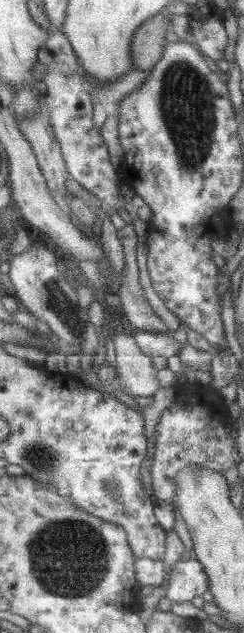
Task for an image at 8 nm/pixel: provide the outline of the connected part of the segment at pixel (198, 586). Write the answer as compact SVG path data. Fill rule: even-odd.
M195 556L186 561L180 560L173 566L168 586L171 601L192 602L198 596L204 596L210 588L210 575L204 563Z

